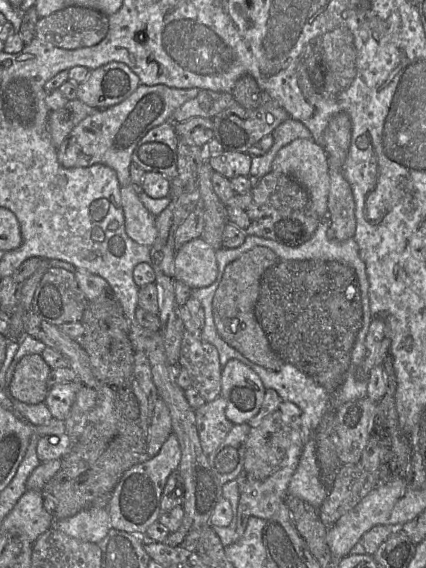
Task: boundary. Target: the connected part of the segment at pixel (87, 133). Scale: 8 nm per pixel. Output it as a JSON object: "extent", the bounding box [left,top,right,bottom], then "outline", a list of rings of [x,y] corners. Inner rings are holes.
{"extent":[57,84,200,187],"outline":[[[140,84],[124,101],[97,110],[75,126],[57,149],[59,163],[65,168],[103,164],[116,172],[121,187],[130,185],[129,168],[138,142],[150,129],[171,121],[174,111],[186,101],[195,98],[200,91],[197,88],[180,89],[160,84]]]}

